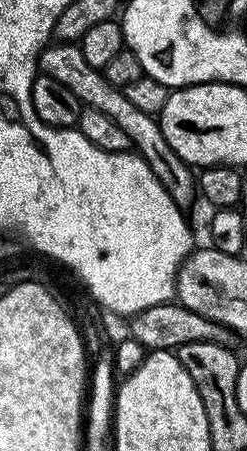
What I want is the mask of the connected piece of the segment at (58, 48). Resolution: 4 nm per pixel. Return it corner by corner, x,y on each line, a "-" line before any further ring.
55,41
44,46
39,52
37,67
42,74
61,81
61,85
71,90
73,97
77,97
84,107
98,109
100,113
107,114
111,120
117,121
117,125
121,125
121,129
125,129
125,134
129,136
132,148
147,162
149,169
153,169
153,177
157,177
157,181
165,185
169,197
173,197
178,207
190,208
190,203
197,199
196,172
185,161
181,161
177,153
173,153
169,141
165,141
165,133
161,133
158,118
149,113
141,113
141,109
136,109
129,102
129,97
125,97
122,87
109,85
102,70
85,61
85,53
79,43

